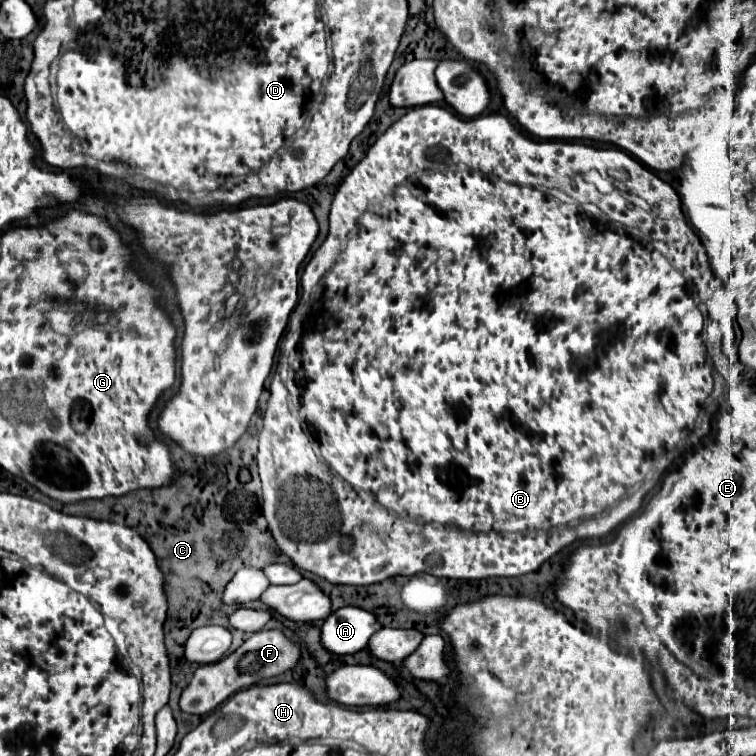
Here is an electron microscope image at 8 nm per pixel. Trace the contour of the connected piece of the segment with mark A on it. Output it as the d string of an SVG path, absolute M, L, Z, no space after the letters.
M342 607L332 611L320 629L320 643L334 655L352 655L368 645L372 633L382 625L360 607Z

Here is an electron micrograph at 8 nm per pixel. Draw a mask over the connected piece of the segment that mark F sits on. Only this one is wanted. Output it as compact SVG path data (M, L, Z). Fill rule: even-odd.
M258 631L250 639L246 639L234 653L228 657L212 663L212 665L200 665L194 671L192 681L186 685L186 689L180 695L180 709L184 713L194 715L208 715L212 713L222 701L226 701L230 695L234 695L242 687L250 687L266 677L276 677L288 669L292 669L300 659L300 649L284 637L282 631Z

